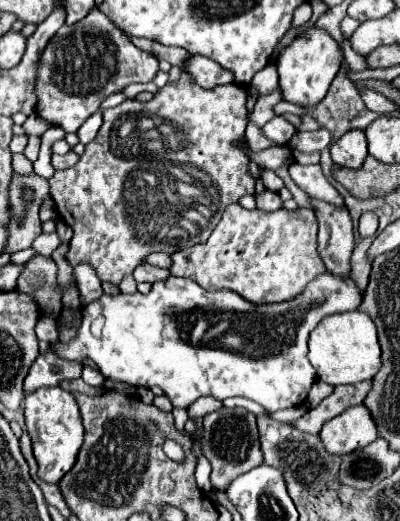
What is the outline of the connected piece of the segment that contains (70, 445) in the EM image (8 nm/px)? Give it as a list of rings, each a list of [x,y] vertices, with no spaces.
[[[60,386],[38,388],[36,392],[24,398],[24,416],[26,416],[26,428],[32,438],[34,456],[38,460],[40,478],[48,484],[58,484],[62,476],[74,466],[78,450],[84,440],[84,428],[78,404],[74,396],[62,390]]]

